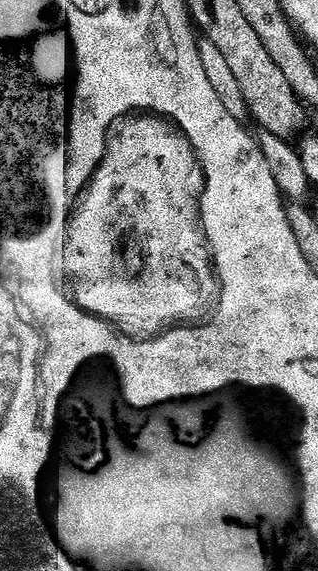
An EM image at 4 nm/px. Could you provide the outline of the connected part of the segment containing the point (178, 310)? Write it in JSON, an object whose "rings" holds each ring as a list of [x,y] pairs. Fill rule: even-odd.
{"rings":[[[133,114],[118,121],[110,133],[105,146],[105,156],[101,165],[88,177],[83,191],[70,215],[69,226],[63,241],[63,260],[65,272],[73,283],[72,299],[83,312],[105,321],[121,335],[135,342],[155,342],[168,338],[171,334],[188,333],[203,330],[211,320],[217,317],[221,305],[221,282],[213,266],[213,258],[205,239],[205,230],[201,227],[201,195],[205,193],[205,171],[198,161],[191,142],[168,119],[156,114]]]}

